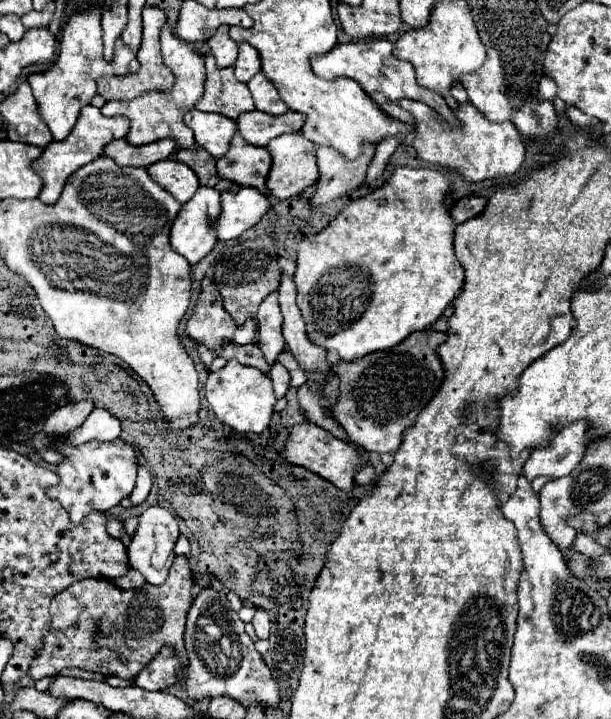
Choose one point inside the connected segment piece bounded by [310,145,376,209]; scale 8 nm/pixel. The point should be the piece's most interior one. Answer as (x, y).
(338, 175)

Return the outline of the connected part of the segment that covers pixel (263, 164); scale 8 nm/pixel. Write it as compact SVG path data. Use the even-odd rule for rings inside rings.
M240 133L232 137L228 153L216 161L216 169L222 179L234 181L242 187L254 187L264 195L268 195L266 177L270 165L272 157L268 149L250 145L244 137L240 137Z

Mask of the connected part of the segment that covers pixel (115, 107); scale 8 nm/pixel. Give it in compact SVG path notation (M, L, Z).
M166 23L162 33L162 53L164 53L164 63L172 69L174 73L174 85L170 91L152 91L152 93L142 93L140 97L132 101L106 101L106 105L100 109L102 115L124 115L130 119L130 131L126 135L126 141L132 141L132 145L146 145L152 141L160 139L174 139L178 147L196 147L192 129L184 123L184 113L194 107L194 103L202 95L202 85L204 85L204 57L200 51L188 47L182 39L178 39L172 31L172 27Z

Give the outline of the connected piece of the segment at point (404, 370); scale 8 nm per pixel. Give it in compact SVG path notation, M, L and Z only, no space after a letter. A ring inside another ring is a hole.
M424 329L408 335L400 345L380 351L380 353L370 353L368 357L360 357L360 361L340 361L332 369L336 369L336 377L340 377L340 401L336 403L336 421L338 425L344 427L348 433L350 441L368 453L396 453L400 447L400 439L406 427L414 423L418 413L426 407L426 403L432 399L432 395L438 391L444 369L442 363L436 355L436 347L446 340L445 332L434 331L434 329Z

